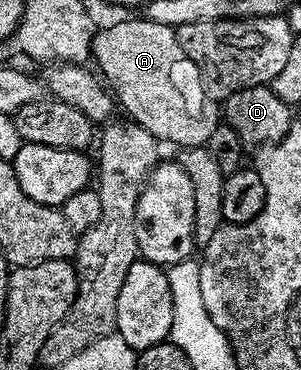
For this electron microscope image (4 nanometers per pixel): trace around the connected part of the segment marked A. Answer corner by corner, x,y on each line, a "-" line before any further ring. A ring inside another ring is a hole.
147,17
140,19
124,19
121,23
112,23
109,27
101,26
92,38
91,62
96,62
95,70
102,76
103,82
110,88
115,102
125,116
133,123
142,125
161,144
173,143
176,149
185,147
202,147
207,144
210,133
214,133
218,119
212,116
208,107
188,107
180,87
172,74
176,66
182,63
182,52
178,45
176,28
170,25
158,25
158,21
150,21

